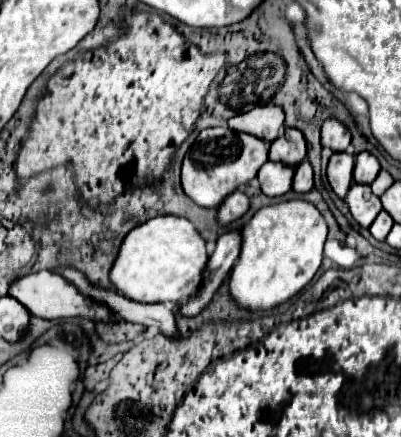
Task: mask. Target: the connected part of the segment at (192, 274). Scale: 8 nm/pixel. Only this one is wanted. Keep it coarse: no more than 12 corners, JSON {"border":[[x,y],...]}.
{"border":[[186,218],[126,234],[108,276],[142,304],[198,290],[206,242]]}

